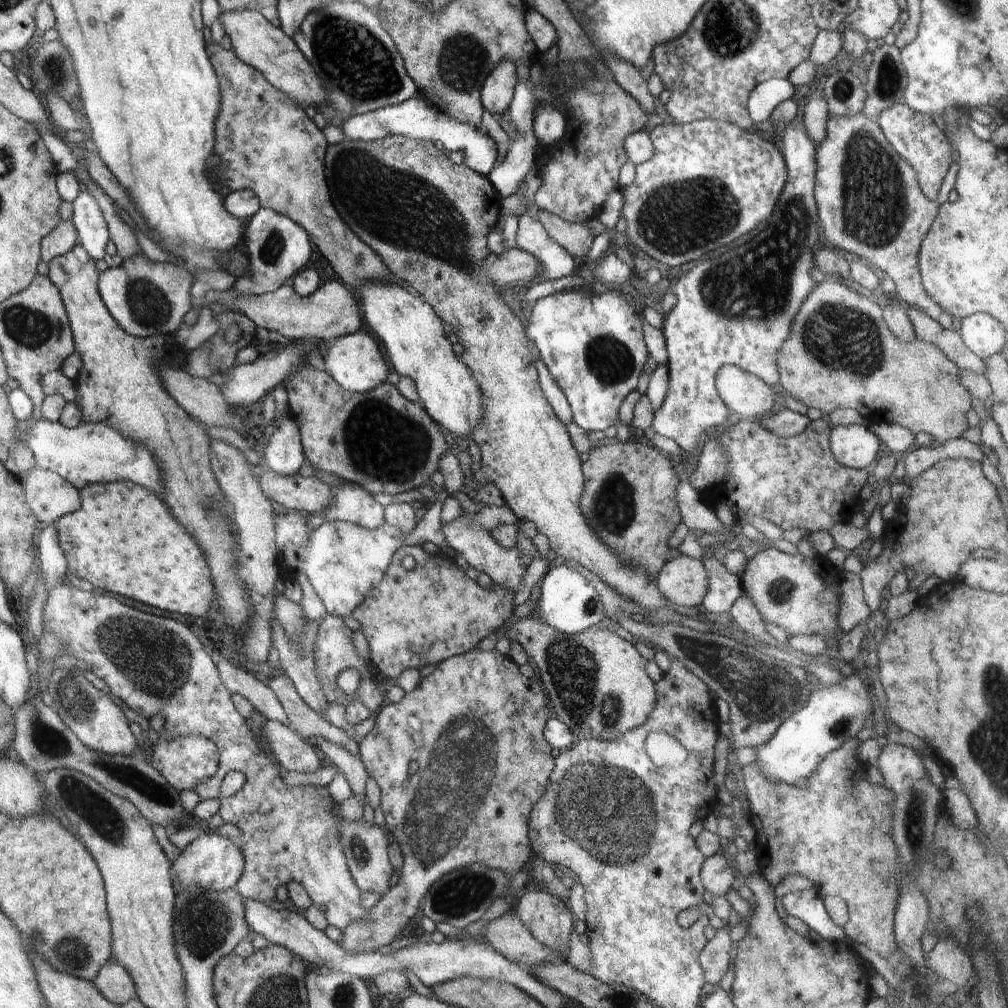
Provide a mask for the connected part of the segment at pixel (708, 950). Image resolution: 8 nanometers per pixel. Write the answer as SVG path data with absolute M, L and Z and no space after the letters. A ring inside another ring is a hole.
M731 923L726 925L717 930L715 937L707 942L699 957L699 964L703 969L705 982L708 984L720 983L733 956L734 944L729 936Z

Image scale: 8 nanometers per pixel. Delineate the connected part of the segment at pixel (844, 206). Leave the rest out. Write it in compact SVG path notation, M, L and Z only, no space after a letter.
M862 112L855 116L832 117L829 114L827 138L816 145L816 181L814 188L821 234L827 245L843 248L864 258L876 270L882 270L896 283L895 292L903 304L922 308L943 328L952 329L951 315L924 291L918 254L924 236L930 231L939 212L939 204L930 201L919 188L915 171L892 149L879 125Z

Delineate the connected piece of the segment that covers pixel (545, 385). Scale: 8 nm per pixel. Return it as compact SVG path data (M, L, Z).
M536 358L535 368L537 369L540 389L546 400L548 400L550 407L554 410L554 413L558 416L561 423L566 426L570 425L573 417L571 416L571 409L566 401L565 393L554 381L554 378L552 378L540 358Z

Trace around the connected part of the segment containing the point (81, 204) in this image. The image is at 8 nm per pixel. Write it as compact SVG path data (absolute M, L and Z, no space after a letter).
M84 188L72 202L72 222L79 237L79 246L87 250L91 260L103 260L108 243L107 222L96 200Z

